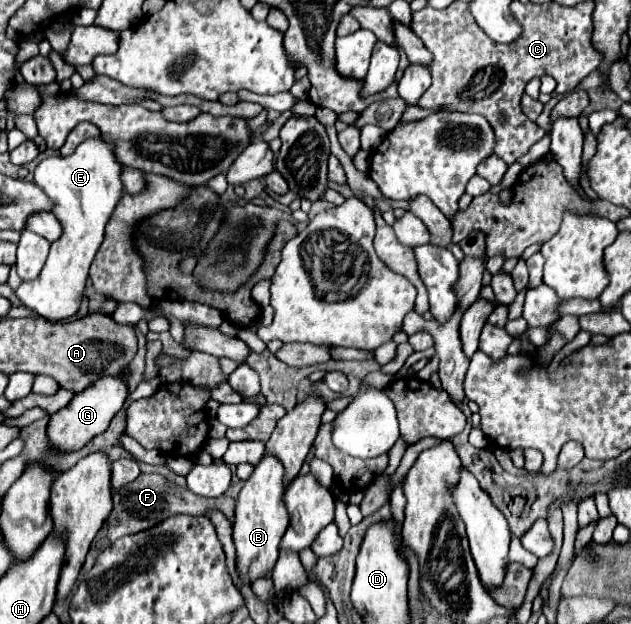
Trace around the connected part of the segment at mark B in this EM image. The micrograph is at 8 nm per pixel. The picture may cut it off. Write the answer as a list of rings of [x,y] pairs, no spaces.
[[[263,456],[255,466],[255,472],[239,492],[235,506],[233,522],[233,542],[237,550],[235,568],[243,584],[251,586],[251,582],[267,576],[273,570],[279,558],[279,542],[285,530],[287,530],[287,510],[283,504],[283,466],[275,458]]]

